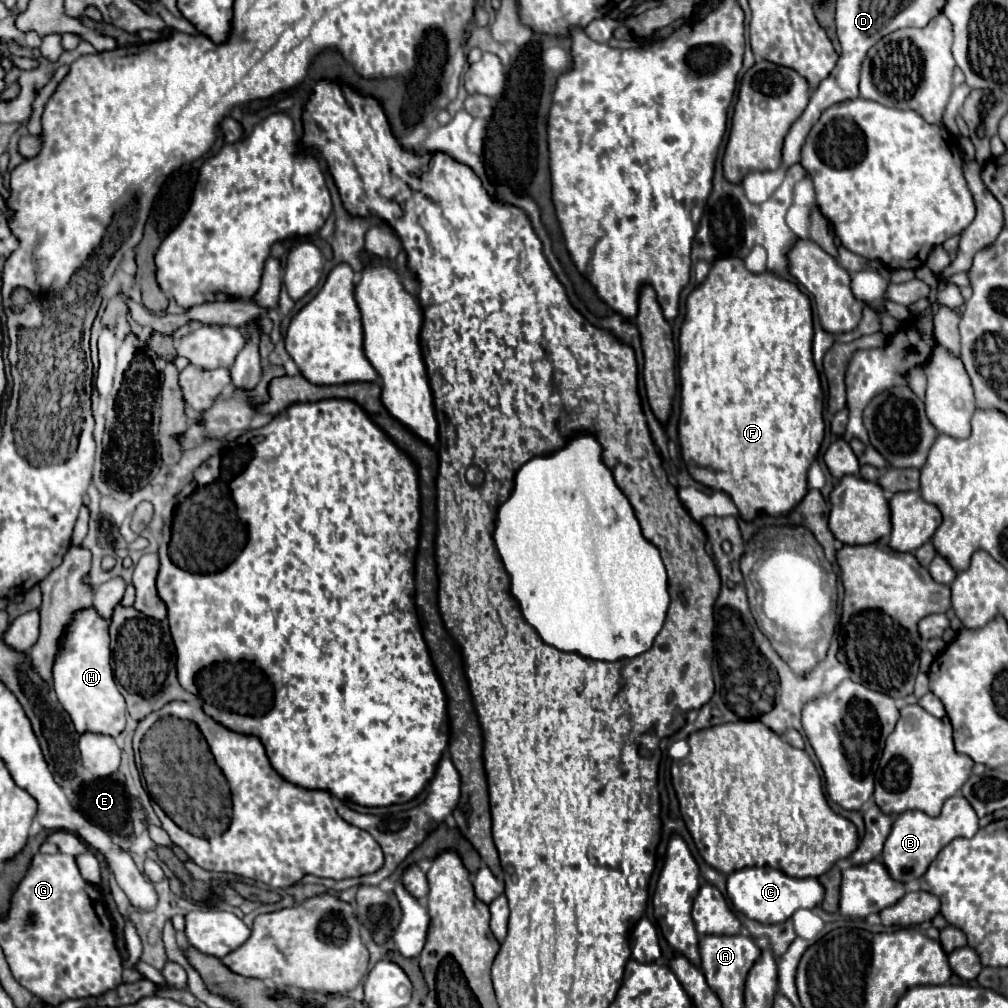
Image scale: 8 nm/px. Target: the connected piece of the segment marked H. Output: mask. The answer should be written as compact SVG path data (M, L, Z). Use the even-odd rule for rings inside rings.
M96 608L76 610L58 642L54 660L54 690L62 708L70 714L76 732L100 732L118 736L126 724L126 704L116 688L110 666L110 618L102 618Z

